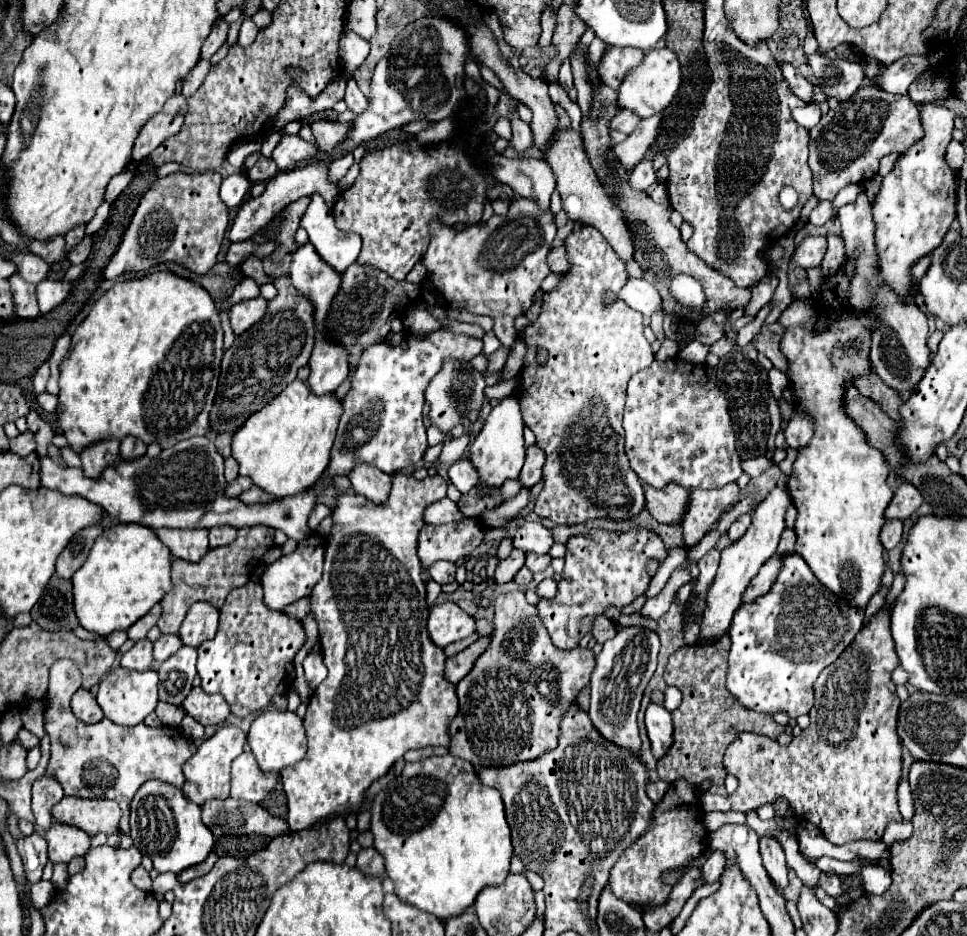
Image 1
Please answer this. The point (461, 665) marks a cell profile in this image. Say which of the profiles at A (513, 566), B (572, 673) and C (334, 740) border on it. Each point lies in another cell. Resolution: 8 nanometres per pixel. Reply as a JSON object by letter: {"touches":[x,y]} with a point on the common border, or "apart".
{"A":"apart","B":{"touches":[476,661]},"C":{"touches":[446,675]}}

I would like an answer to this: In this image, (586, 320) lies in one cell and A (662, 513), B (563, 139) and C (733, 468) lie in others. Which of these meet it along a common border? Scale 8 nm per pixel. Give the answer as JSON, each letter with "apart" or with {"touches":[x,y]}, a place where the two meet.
{"A":{"touches":[644,495]},"B":{"touches":[606,240]},"C":{"touches":[623,426]}}

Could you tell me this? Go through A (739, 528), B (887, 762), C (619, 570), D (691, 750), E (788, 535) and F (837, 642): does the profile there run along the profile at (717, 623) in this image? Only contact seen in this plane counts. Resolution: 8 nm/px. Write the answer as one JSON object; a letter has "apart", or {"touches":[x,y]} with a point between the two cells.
{"A":{"touches":[745,530]},"B":"apart","C":"apart","D":{"touches":[714,639]},"E":{"touches":[779,540]},"F":{"touches":[732,617]}}

